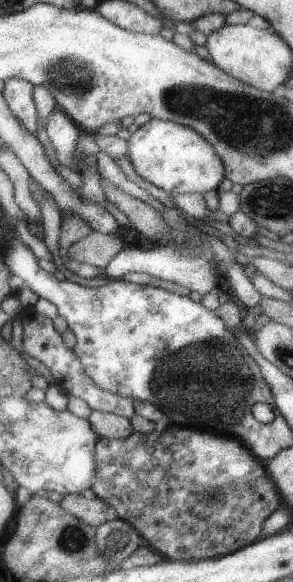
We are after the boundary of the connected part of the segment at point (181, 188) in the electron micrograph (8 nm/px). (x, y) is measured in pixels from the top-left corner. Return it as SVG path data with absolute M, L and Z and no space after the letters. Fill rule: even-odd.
M151 118L139 126L127 141L126 154L140 178L170 195L218 191L218 184L225 178L222 161L212 146L195 130L172 121Z

